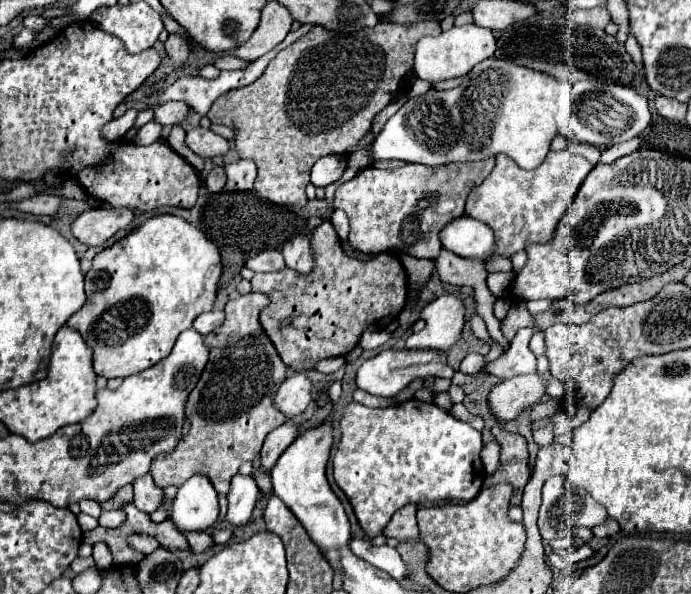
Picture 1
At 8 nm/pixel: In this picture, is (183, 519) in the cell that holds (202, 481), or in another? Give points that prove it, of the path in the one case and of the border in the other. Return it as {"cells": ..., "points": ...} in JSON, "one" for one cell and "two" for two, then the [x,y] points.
{"cells":"one","points":[[202,490],[183,515]]}

